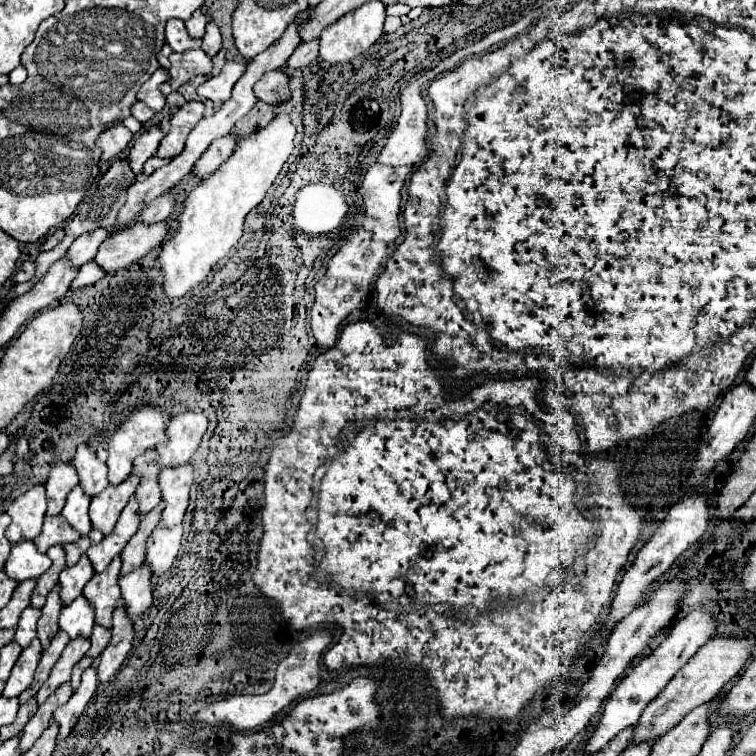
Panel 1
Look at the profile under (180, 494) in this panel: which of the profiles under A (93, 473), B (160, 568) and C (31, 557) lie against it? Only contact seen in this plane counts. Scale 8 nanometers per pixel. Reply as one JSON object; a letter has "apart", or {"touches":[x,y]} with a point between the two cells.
{"A":"apart","B":{"touches":[167,527]},"C":"apart"}

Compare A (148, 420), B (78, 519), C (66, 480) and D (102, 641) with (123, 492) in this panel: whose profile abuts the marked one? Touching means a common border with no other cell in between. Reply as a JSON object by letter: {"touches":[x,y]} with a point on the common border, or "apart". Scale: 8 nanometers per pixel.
{"A":{"touches":[121,481]},"B":{"touches":[88,514]},"C":"apart","D":"apart"}

